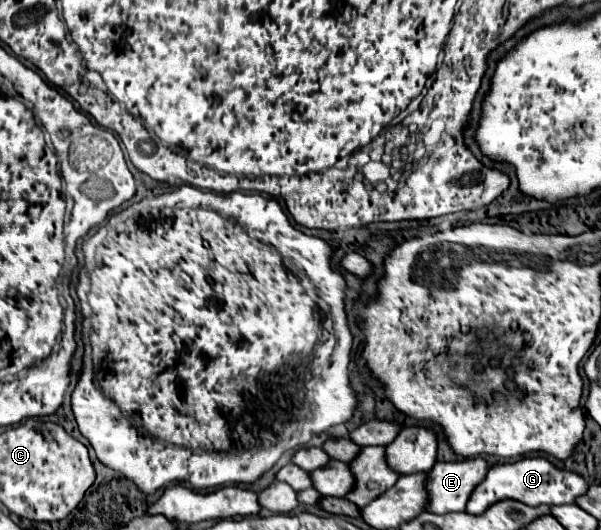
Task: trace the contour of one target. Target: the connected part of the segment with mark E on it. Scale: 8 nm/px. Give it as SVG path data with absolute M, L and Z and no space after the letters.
M480 456L456 460L456 462L436 462L430 470L430 502L428 508L434 514L460 512L474 488L486 478L488 462Z

